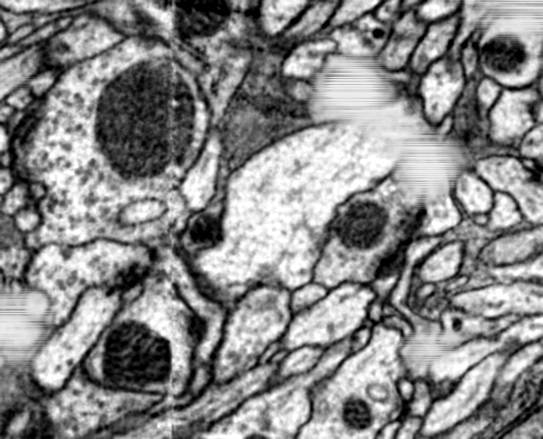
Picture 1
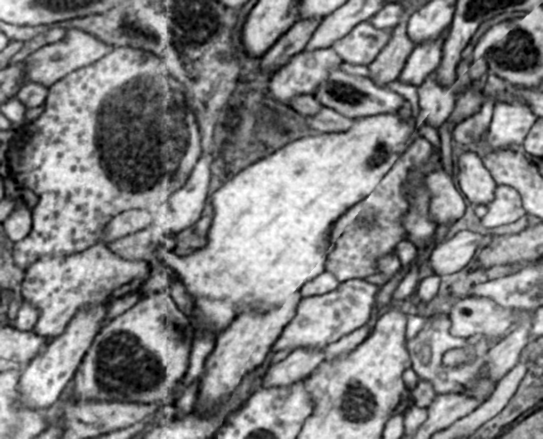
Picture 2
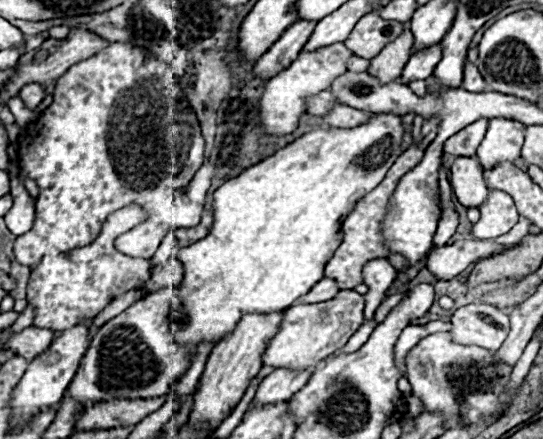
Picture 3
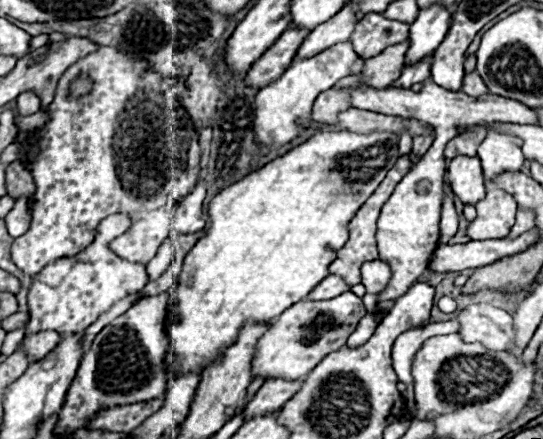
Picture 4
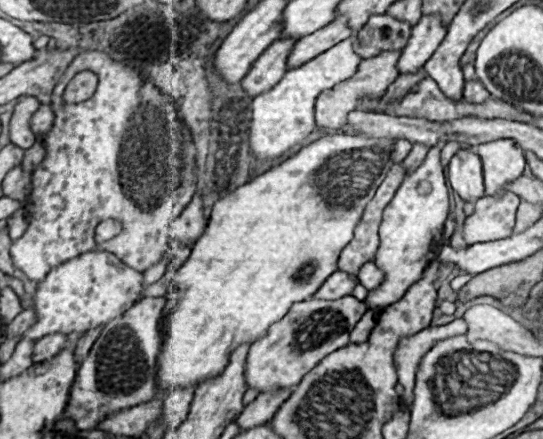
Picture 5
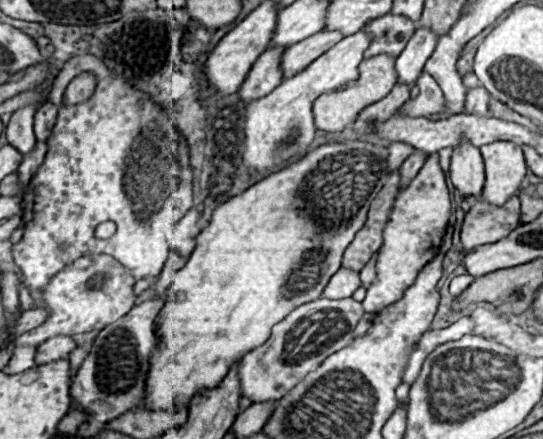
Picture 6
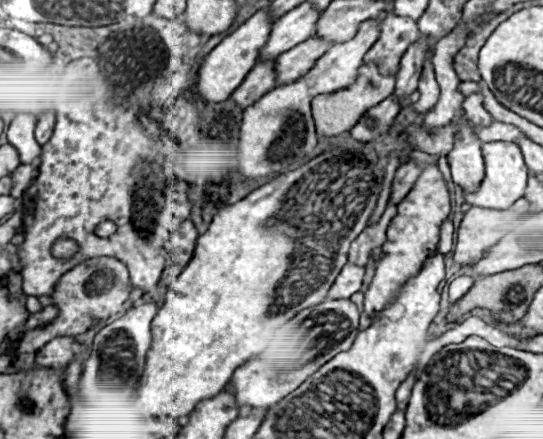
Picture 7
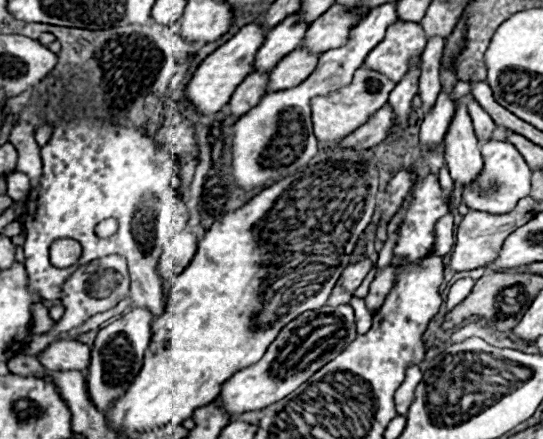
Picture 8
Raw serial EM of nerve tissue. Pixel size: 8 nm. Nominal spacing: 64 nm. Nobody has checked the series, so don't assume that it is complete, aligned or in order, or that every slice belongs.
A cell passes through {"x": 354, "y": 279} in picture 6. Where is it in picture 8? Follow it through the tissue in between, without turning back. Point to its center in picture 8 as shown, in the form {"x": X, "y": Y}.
{"x": 353, "y": 276}

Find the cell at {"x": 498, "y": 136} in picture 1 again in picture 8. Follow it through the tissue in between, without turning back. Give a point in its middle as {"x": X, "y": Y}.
{"x": 506, "y": 179}

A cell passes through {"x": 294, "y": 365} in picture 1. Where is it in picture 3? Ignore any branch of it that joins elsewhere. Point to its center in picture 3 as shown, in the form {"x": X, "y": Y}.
{"x": 280, "y": 386}

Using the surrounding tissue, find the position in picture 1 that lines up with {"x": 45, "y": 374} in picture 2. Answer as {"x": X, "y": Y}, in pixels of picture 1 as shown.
{"x": 50, "y": 366}

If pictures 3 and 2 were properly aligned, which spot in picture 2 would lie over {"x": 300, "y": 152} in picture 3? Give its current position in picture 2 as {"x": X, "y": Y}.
{"x": 295, "y": 160}

